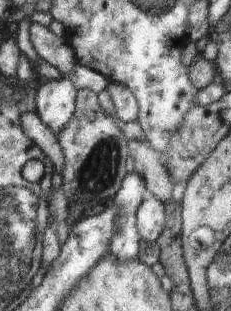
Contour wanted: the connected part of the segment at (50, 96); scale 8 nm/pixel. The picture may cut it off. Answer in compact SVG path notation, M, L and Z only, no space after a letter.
M53 79L38 90L35 109L47 126L59 136L76 114L80 90L75 82Z

